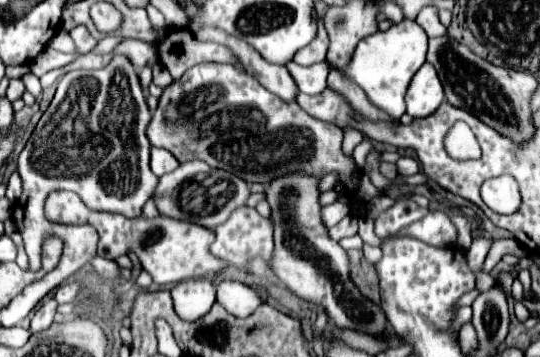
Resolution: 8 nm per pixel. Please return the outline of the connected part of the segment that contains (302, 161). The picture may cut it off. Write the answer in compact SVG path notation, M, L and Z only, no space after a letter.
M199 63L191 67L181 79L165 87L159 99L159 107L155 109L147 127L147 137L153 147L163 147L171 151L179 157L179 161L201 159L211 167L239 175L247 183L267 185L267 181L273 181L283 173L315 173L315 177L337 173L335 191L339 193L339 201L345 201L345 193L353 195L359 191L361 173L355 161L343 153L341 135L343 131L337 125L317 121L297 103L277 99L255 77L251 77L249 73L241 73L233 65L225 63Z

